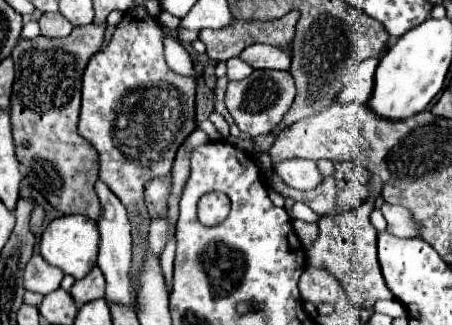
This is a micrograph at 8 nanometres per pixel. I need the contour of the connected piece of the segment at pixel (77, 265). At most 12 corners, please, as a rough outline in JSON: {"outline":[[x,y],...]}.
{"outline":[[84,215],[54,219],[40,255],[82,279],[96,267],[98,225]]}

